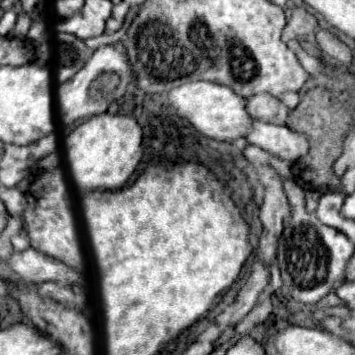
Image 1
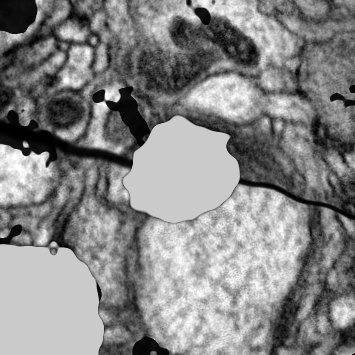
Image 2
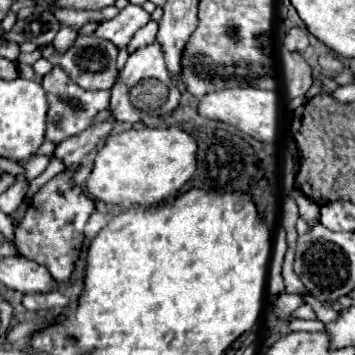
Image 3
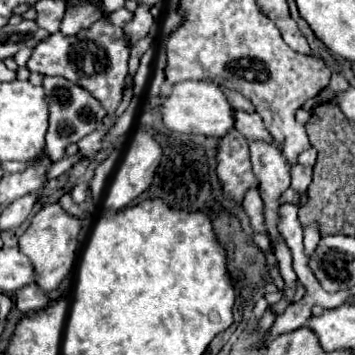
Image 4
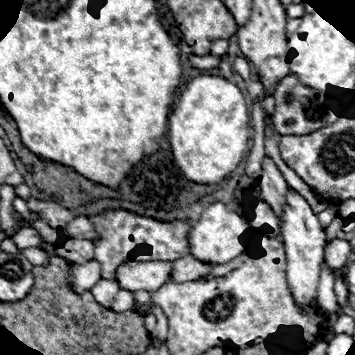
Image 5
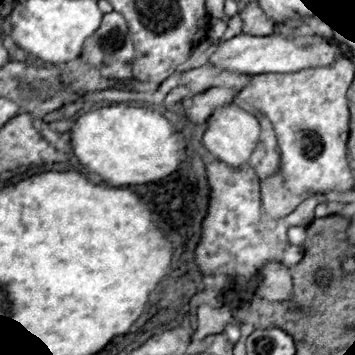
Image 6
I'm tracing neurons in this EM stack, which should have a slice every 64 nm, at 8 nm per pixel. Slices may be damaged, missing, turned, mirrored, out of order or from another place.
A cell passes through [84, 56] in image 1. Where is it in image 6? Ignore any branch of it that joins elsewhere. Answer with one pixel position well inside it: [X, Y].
[164, 23]

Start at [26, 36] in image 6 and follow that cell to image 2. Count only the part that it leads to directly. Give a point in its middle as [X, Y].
[19, 164]

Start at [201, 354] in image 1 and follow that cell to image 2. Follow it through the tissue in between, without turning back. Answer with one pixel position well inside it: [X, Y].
[306, 307]

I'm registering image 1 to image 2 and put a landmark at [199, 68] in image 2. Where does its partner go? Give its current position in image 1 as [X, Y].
[196, 70]

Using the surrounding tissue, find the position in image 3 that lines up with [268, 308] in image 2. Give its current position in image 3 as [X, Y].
[211, 338]

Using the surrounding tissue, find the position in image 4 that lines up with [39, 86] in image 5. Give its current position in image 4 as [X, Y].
[162, 341]

